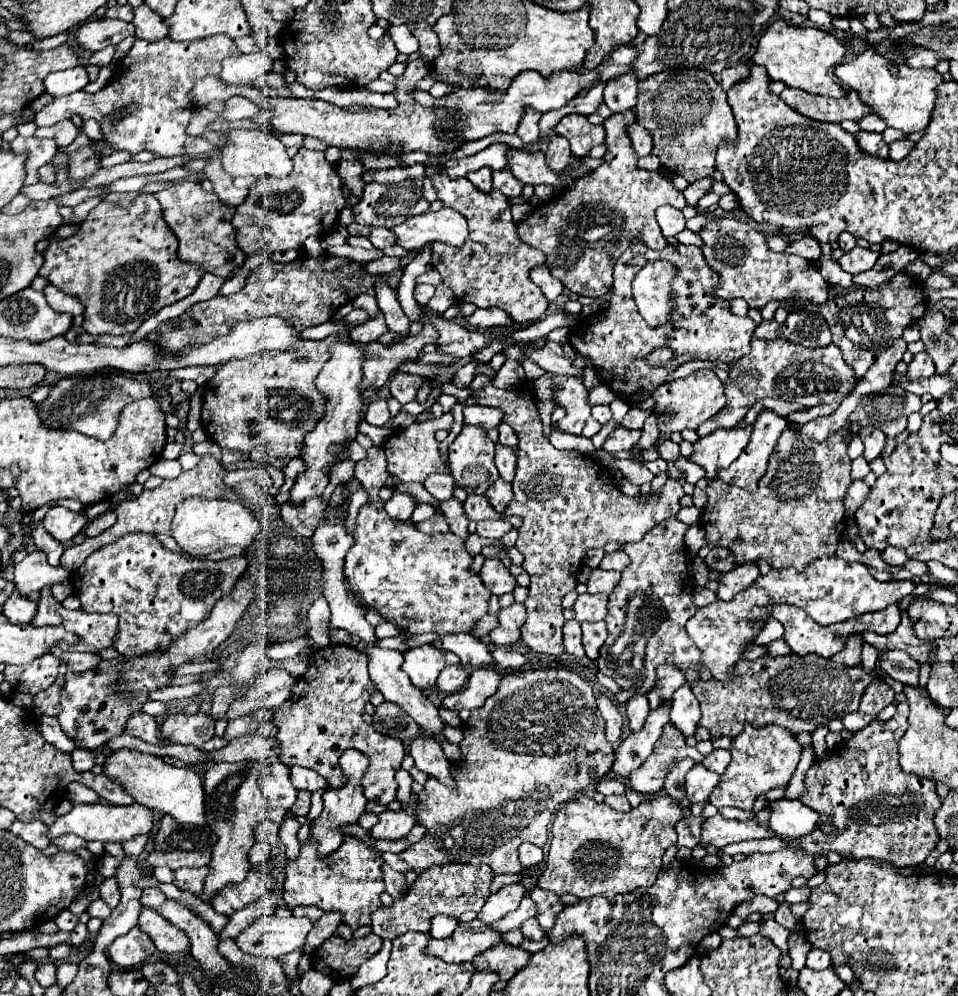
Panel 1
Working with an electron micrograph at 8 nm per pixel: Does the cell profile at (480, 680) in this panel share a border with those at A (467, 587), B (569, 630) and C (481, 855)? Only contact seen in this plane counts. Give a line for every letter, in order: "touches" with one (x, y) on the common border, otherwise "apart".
A: apart
B: apart
C: touches (491, 694)

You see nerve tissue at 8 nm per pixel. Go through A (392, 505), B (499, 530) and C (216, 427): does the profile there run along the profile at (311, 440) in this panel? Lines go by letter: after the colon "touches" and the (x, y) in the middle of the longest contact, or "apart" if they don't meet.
A: apart
B: apart
C: touches (320, 392)

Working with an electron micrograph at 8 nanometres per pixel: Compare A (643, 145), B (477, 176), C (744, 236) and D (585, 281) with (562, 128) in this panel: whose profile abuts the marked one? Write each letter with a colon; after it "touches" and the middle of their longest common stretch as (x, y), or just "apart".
A: apart
B: apart
C: apart
D: touches (605, 133)

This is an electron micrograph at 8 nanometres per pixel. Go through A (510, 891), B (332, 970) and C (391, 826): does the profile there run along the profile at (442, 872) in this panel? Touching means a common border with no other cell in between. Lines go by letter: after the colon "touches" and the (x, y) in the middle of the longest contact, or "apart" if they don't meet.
A: touches (484, 904)
B: touches (377, 935)
C: apart

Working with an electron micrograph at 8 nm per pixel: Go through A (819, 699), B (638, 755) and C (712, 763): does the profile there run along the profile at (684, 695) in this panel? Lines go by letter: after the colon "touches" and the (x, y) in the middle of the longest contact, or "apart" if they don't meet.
A: touches (698, 702)
B: touches (669, 711)
C: apart

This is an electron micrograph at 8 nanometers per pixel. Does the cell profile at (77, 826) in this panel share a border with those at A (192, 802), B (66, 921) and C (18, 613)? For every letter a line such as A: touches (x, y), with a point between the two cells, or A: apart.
A: touches (145, 806)
B: apart
C: apart

